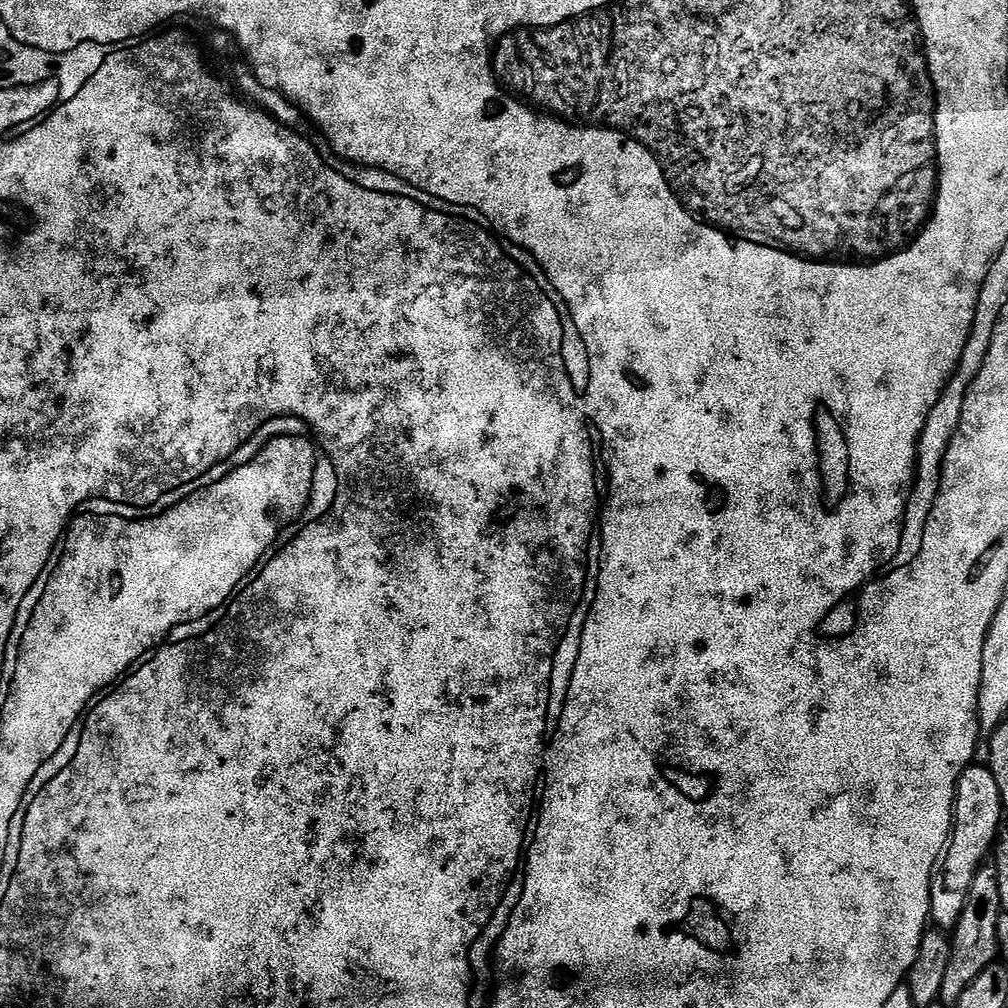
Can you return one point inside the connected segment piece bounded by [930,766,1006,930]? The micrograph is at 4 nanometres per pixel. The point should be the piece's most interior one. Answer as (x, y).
(976, 817)

